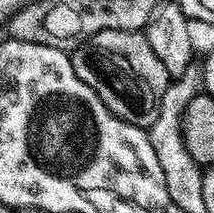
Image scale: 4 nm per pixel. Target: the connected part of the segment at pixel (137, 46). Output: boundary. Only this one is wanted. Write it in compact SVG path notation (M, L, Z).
M104 30L95 32L90 38L76 43L77 51L72 51L71 57L75 76L83 80L107 104L113 114L118 114L125 122L133 122L136 126L148 128L159 116L159 108L163 100L163 92L167 92L171 75L169 69L155 56L155 48L145 39L144 33L135 30Z

